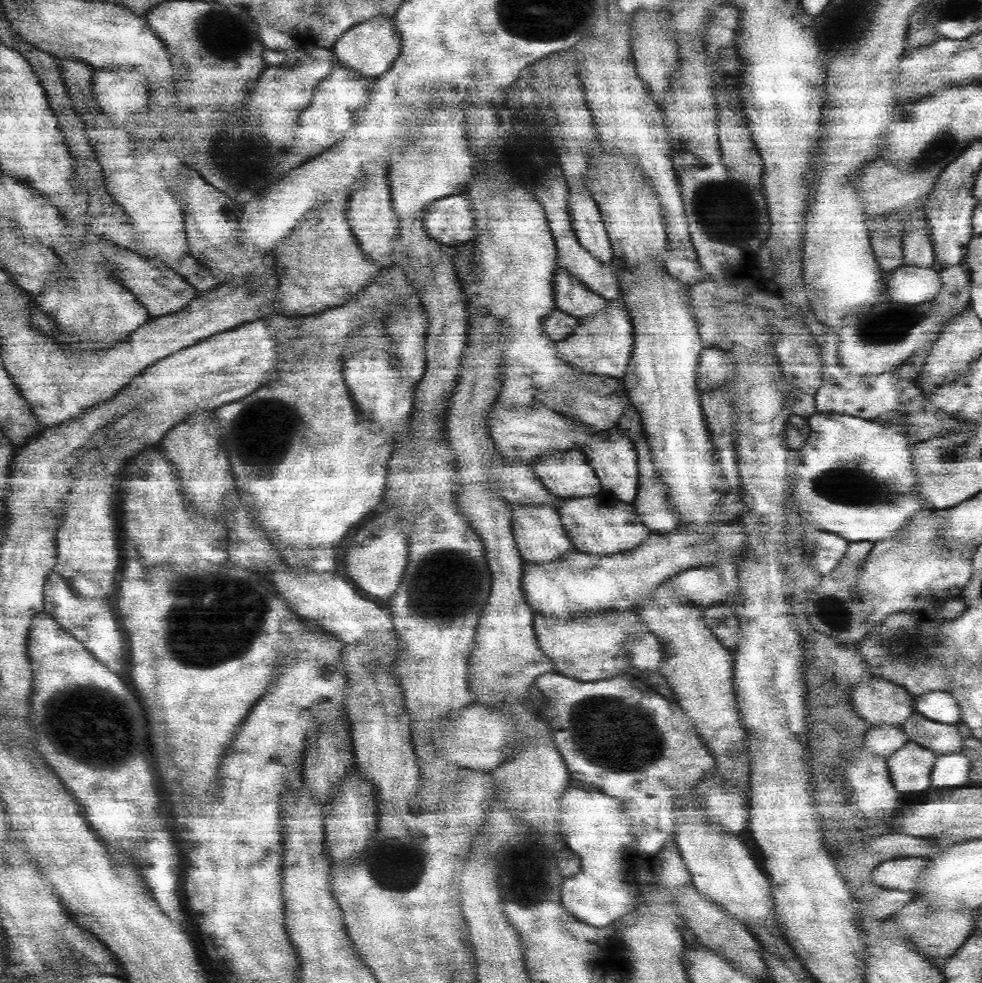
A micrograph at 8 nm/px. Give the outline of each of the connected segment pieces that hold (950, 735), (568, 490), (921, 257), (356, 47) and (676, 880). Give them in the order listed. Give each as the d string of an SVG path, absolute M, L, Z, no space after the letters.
M915 712L902 724L911 743L918 744L936 754L960 752L964 738L952 724L936 722Z
M576 460L536 464L534 472L550 494L559 498L584 497L602 491L592 467Z
M926 226L912 230L904 236L904 264L913 267L931 268L934 264L934 249L928 238Z
M376 15L353 27L350 27L335 42L334 54L342 66L360 71L364 76L379 76L390 70L393 62L400 56L401 35L396 29L393 17Z
M663 846L661 852L656 854L663 859L660 864L659 877L663 887L673 890L677 886L684 886L688 881L692 883L691 874L676 846Z

